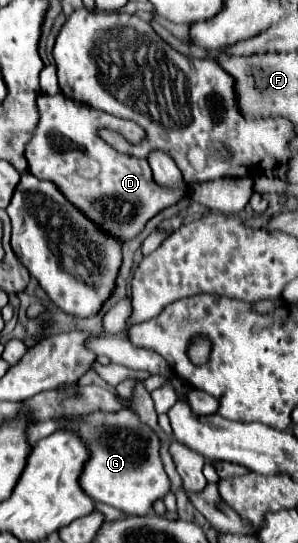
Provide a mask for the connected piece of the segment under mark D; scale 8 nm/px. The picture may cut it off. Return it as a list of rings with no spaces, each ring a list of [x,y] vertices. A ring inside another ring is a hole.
[[[41,93],[37,97],[37,111],[37,127],[25,145],[29,173],[59,187],[67,201],[97,223],[103,233],[127,243],[143,231],[149,219],[187,195],[185,189],[163,189],[161,185],[155,185],[147,159],[121,155],[97,137],[99,125],[115,125],[115,129],[131,143],[139,143],[143,139],[143,129],[137,123],[91,109],[89,105],[79,105],[79,101],[63,97],[63,93]]]

